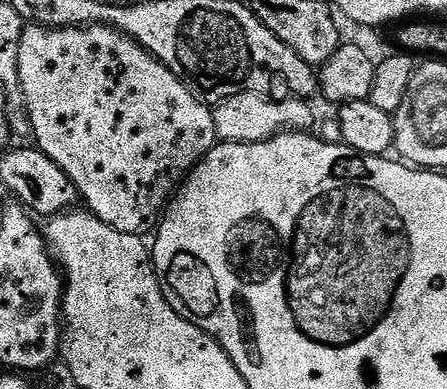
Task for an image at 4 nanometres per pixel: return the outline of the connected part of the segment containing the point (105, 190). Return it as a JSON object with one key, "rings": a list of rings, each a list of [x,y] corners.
{"rings":[[[26,24],[19,43],[18,61],[19,93],[25,96],[25,109],[32,135],[37,136],[36,148],[49,156],[72,179],[78,194],[86,201],[88,212],[103,223],[115,227],[115,231],[130,233],[136,237],[152,234],[156,230],[172,196],[177,192],[182,181],[189,176],[202,157],[206,157],[218,144],[213,109],[206,102],[193,94],[192,88],[182,78],[167,68],[163,62],[148,53],[133,38],[113,29],[109,25],[86,25],[72,29],[48,29],[46,25]]]}

